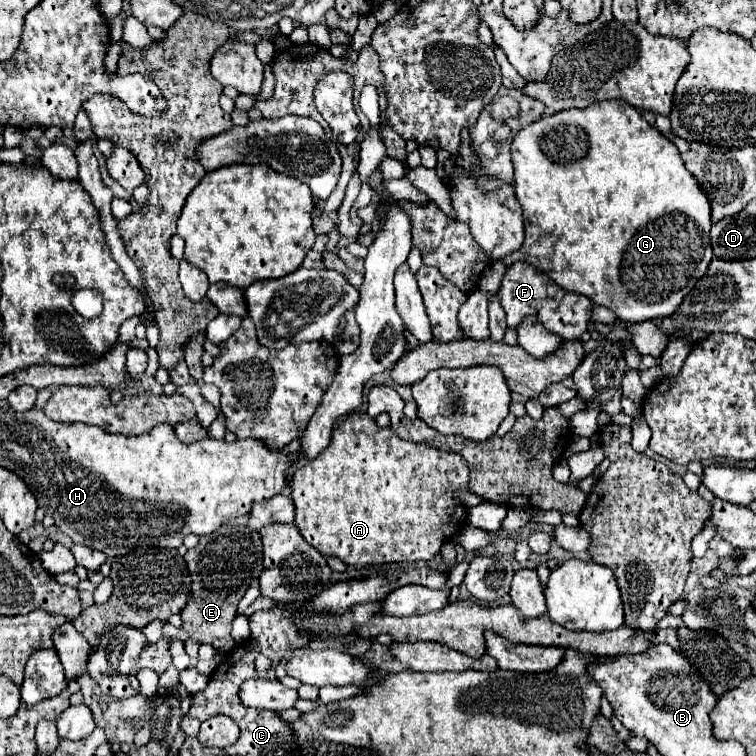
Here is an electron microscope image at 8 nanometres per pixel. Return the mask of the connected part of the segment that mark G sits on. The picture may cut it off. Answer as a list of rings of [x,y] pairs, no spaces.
[[[613,99],[605,103],[601,101],[601,103],[591,103],[585,109],[567,109],[555,115],[545,115],[543,119],[531,123],[529,127],[521,129],[515,135],[511,143],[511,155],[513,155],[513,167],[515,167],[515,195],[519,205],[523,207],[523,219],[525,219],[525,241],[519,251],[501,259],[507,267],[511,263],[525,261],[533,265],[535,269],[547,273],[559,287],[567,291],[575,291],[579,295],[587,295],[595,305],[603,305],[611,309],[617,315],[617,319],[623,319],[625,323],[661,319],[665,315],[675,313],[675,309],[683,301],[683,295],[687,295],[707,271],[713,259],[711,237],[709,237],[709,231],[713,225],[711,203],[707,195],[703,195],[699,181],[685,169],[677,147],[665,135],[661,135],[653,125],[649,125],[641,117],[641,113],[635,107],[631,107],[627,101],[623,99]]]

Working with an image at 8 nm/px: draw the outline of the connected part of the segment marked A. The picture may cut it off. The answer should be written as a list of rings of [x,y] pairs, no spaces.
[[[355,411],[351,415],[347,415],[347,419],[333,431],[333,439],[331,439],[331,445],[327,447],[327,451],[319,453],[315,459],[307,461],[305,465],[301,465],[293,477],[291,477],[291,497],[295,501],[295,527],[299,529],[299,533],[303,535],[303,539],[315,547],[321,555],[325,557],[337,557],[341,559],[345,565],[349,567],[355,567],[355,569],[363,569],[367,565],[381,565],[381,563],[413,563],[413,561],[429,561],[433,559],[441,545],[451,541],[457,531],[461,531],[465,527],[465,519],[467,519],[467,513],[465,513],[465,507],[459,505],[455,501],[455,491],[459,489],[467,489],[467,481],[469,481],[469,467],[465,463],[465,459],[461,455],[455,455],[455,453],[447,453],[447,451],[439,451],[439,449],[433,449],[433,447],[423,447],[423,445],[415,445],[415,443],[407,443],[403,439],[399,439],[391,427],[379,427],[375,423],[375,419],[371,419],[367,413],[361,413],[361,411]]]

